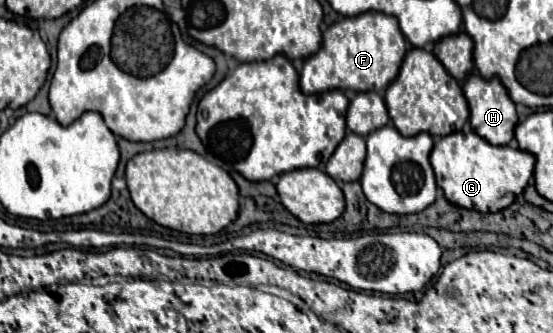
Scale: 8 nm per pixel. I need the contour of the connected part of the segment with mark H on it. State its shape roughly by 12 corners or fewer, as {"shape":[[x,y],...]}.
{"shape":[[472,74],[462,90],[476,134],[514,138],[516,106],[498,78]]}

